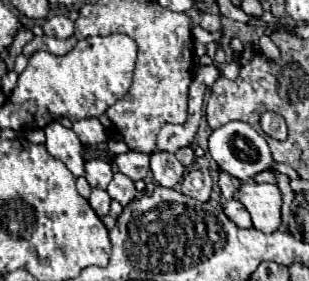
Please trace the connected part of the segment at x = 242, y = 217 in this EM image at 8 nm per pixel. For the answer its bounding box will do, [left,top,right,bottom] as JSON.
[223,199,253,229]

